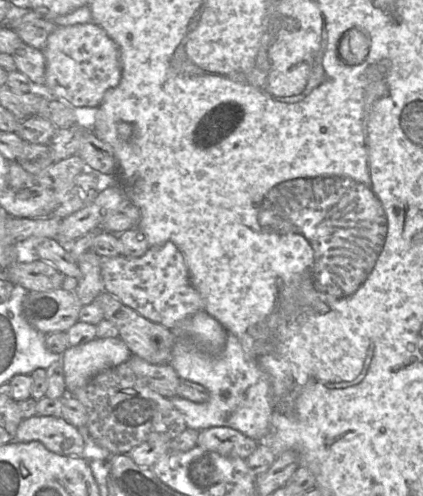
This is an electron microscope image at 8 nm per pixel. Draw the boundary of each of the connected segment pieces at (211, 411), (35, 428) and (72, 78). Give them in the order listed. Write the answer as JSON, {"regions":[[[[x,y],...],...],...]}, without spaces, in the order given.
{"regions":[[[[228,333],[224,348],[217,354],[202,352],[192,343],[178,340],[173,346],[169,362],[179,378],[200,384],[209,392],[209,399],[202,403],[179,396],[169,398],[183,414],[187,428],[200,431],[210,427],[230,427],[256,441],[269,431],[273,410],[269,376],[245,355],[236,336]]],[[[33,416],[23,419],[12,442],[39,441],[61,456],[81,456],[84,440],[78,429],[62,417]]],[[[94,22],[58,26],[49,34],[42,51],[46,59],[44,86],[74,107],[98,107],[105,94],[121,80],[119,46],[104,28]]]]}

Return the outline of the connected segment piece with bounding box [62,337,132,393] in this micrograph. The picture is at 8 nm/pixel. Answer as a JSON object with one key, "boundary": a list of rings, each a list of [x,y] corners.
{"boundary":[[[119,337],[95,338],[85,344],[68,347],[62,354],[67,392],[84,386],[97,373],[126,362],[131,355],[131,351]]]}

